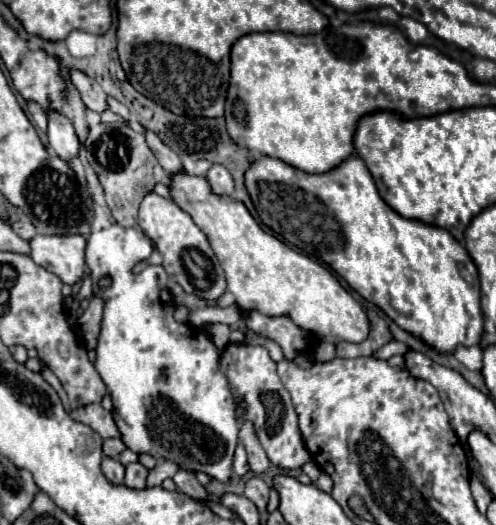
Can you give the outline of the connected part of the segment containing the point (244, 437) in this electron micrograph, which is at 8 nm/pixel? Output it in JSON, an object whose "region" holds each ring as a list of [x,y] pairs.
{"region":[[[242,422],[240,426],[240,440],[248,452],[248,464],[250,464],[250,470],[254,474],[262,474],[268,470],[270,466],[270,460],[266,456],[266,452],[262,450],[258,438],[254,436],[254,430],[252,430],[252,424],[250,422]]]}

